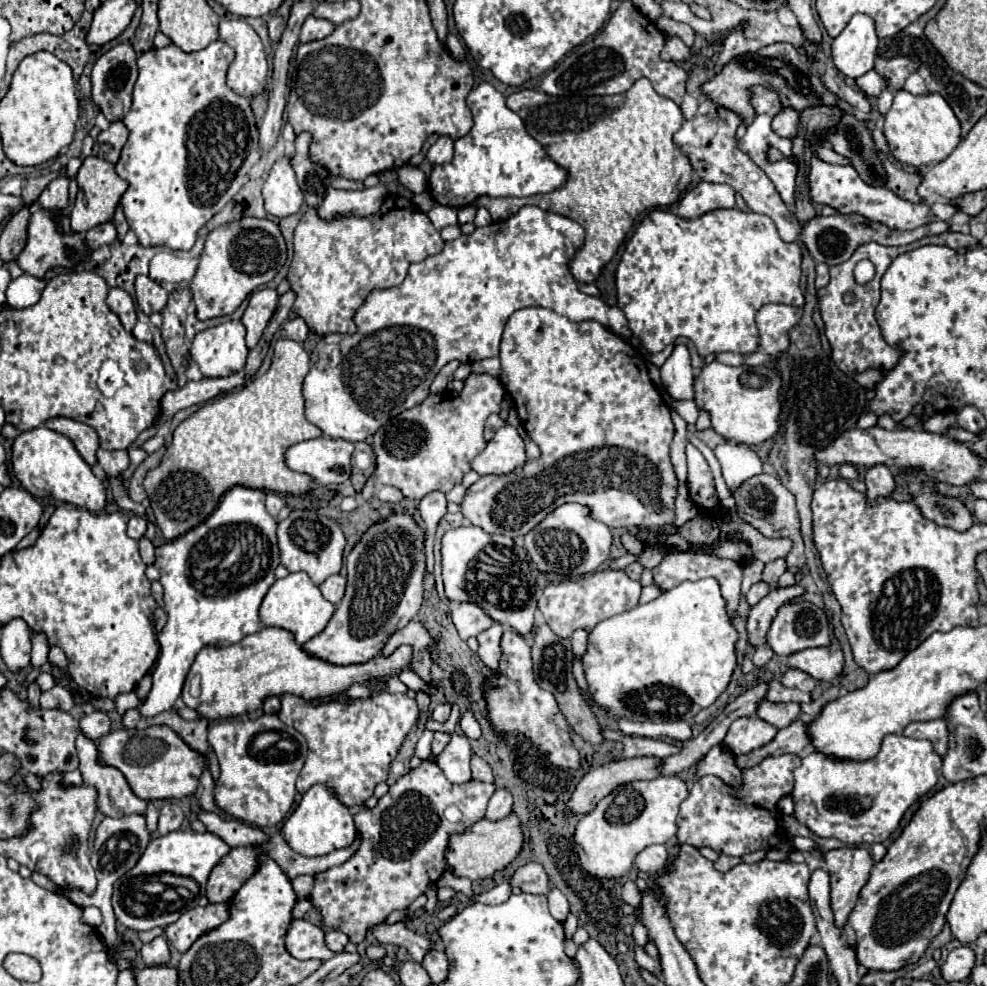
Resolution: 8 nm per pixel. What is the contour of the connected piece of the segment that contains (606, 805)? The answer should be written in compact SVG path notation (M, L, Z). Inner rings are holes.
M659 776L649 782L639 780L639 782L629 782L625 786L619 786L615 792L605 796L595 806L595 810L587 812L575 828L575 844L577 844L581 868L595 878L623 878L631 870L635 856L643 848L647 848L651 844L667 844L675 838L675 834L677 834L675 820L679 814L679 804L687 796L689 796L689 790L687 790L685 782L677 776Z

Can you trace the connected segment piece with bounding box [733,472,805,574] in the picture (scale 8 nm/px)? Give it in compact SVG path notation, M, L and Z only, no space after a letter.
M757 474L747 480L747 486L741 484L735 492L733 498L737 502L737 516L755 526L763 536L767 538L789 538L793 540L793 550L787 556L787 570L791 574L803 572L805 570L805 552L803 552L803 540L801 540L801 530L799 530L799 516L795 508L795 496L781 484L781 480L775 474Z

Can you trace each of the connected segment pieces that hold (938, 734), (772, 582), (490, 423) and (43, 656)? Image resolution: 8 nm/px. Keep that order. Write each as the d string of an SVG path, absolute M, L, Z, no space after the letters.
M945 720L911 722L905 728L903 734L909 736L909 738L925 738L925 740L929 740L939 756L945 756L945 752L947 752L947 724L945 724Z
M781 558L779 560L773 560L763 570L763 582L769 584L771 588L777 588L777 580L779 580L779 576L783 572L785 572L785 560L781 560Z
M491 414L489 418L487 418L487 424L485 424L487 428L485 428L485 440L489 442L491 438L493 438L493 434L495 434L495 430L499 430L501 426L503 426L503 420L497 416L497 414Z
M37 632L31 636L31 644L33 644L33 650L31 650L31 664L35 668L39 668L41 664L47 664L49 658L49 644L47 644L47 638L43 636L43 632Z

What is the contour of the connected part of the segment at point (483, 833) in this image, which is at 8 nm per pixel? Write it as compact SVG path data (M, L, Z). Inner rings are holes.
M511 812L503 820L495 820L495 822L483 818L465 832L451 836L451 844L445 852L445 858L449 866L455 870L455 876L465 876L469 880L483 880L509 866L519 856L521 848L523 848L521 822L519 816Z

